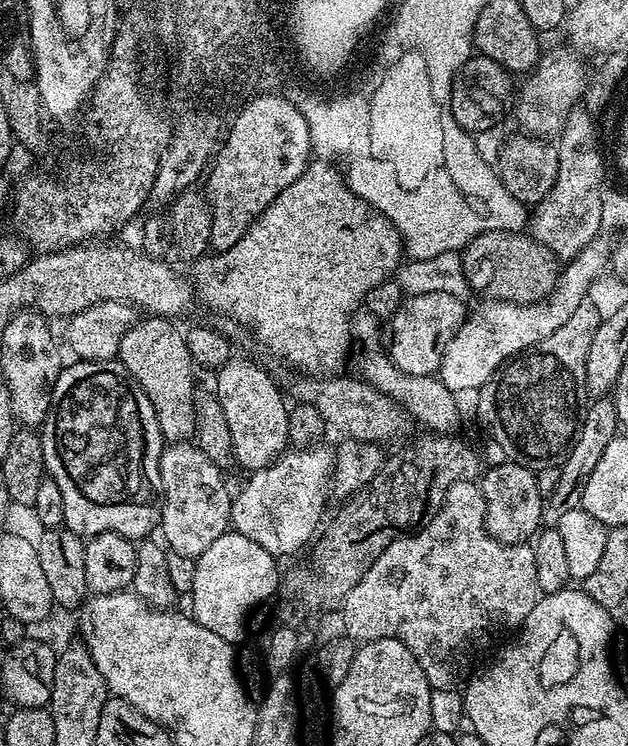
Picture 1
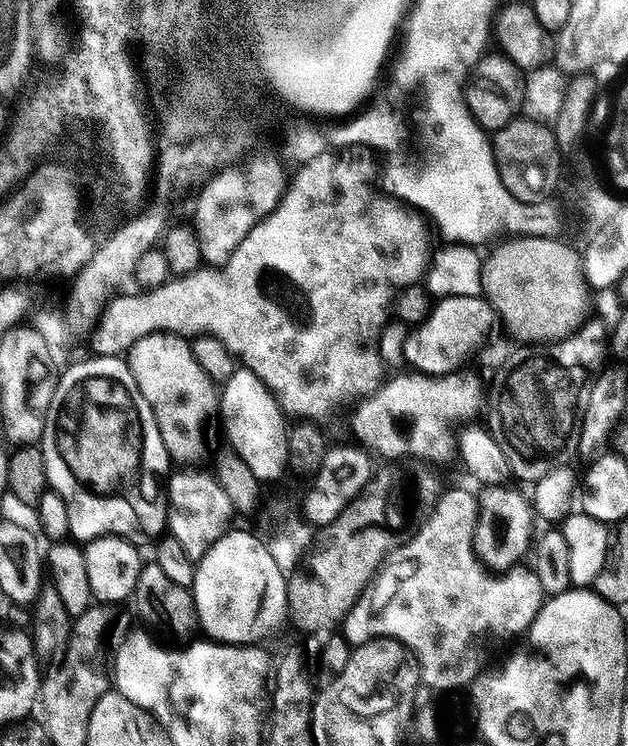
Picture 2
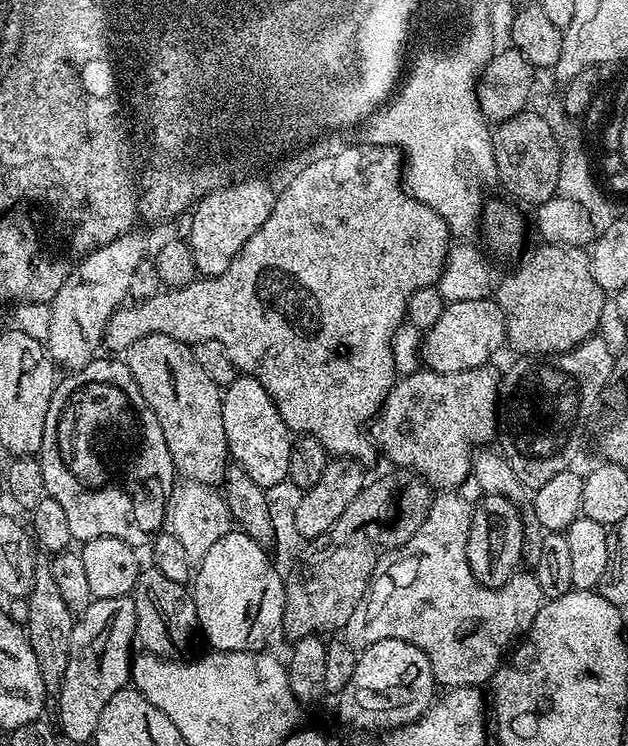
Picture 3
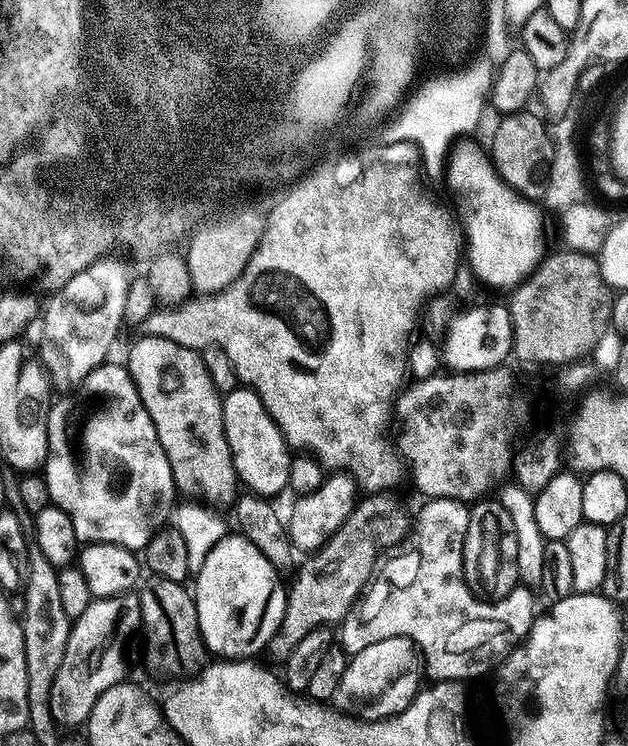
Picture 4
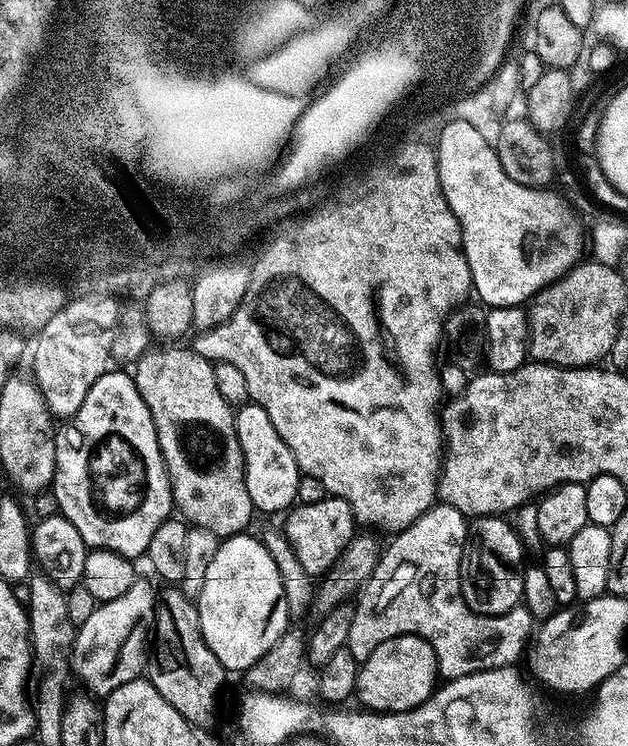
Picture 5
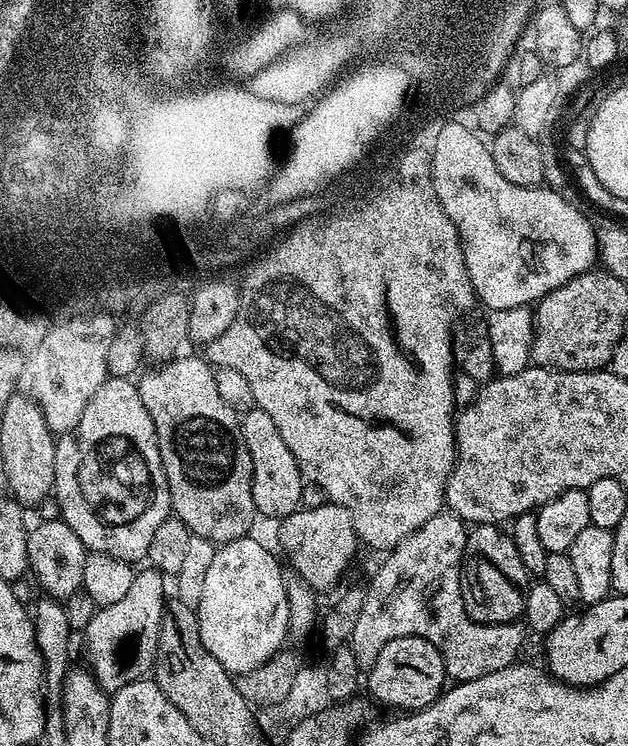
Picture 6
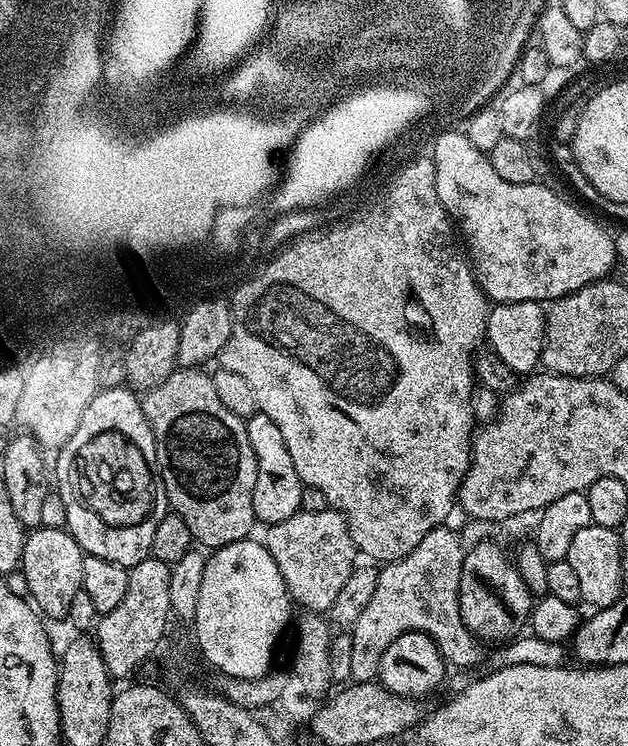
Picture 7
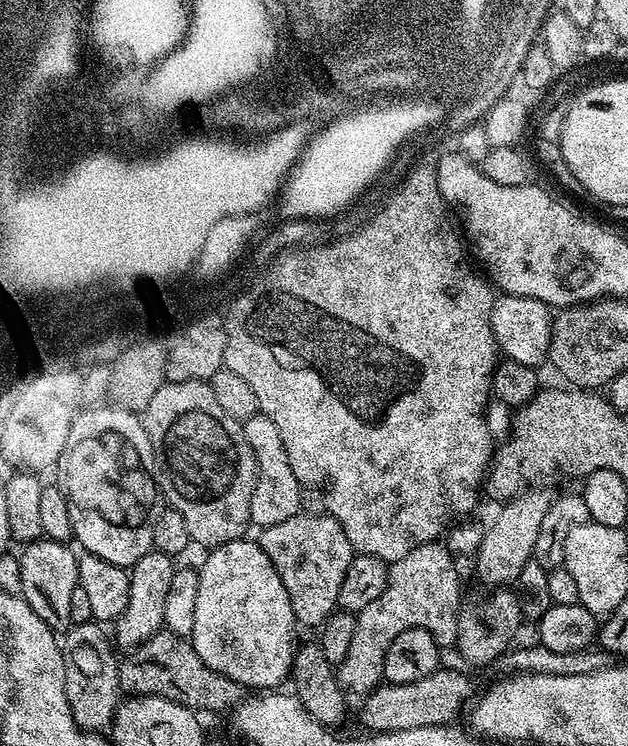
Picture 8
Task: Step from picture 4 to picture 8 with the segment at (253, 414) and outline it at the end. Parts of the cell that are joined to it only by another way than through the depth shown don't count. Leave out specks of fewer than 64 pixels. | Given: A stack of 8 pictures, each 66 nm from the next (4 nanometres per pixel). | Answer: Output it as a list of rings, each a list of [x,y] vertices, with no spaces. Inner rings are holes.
[[[263,414],[243,421],[244,433],[250,436],[254,446],[264,446],[264,460],[256,460],[256,485],[250,498],[250,521],[263,530],[270,526],[278,526],[278,522],[286,522],[286,518],[301,515],[300,490],[302,485],[294,478],[294,470],[290,470],[290,458],[286,454],[286,445],[282,443],[282,434],[278,434],[278,426],[270,422]]]

